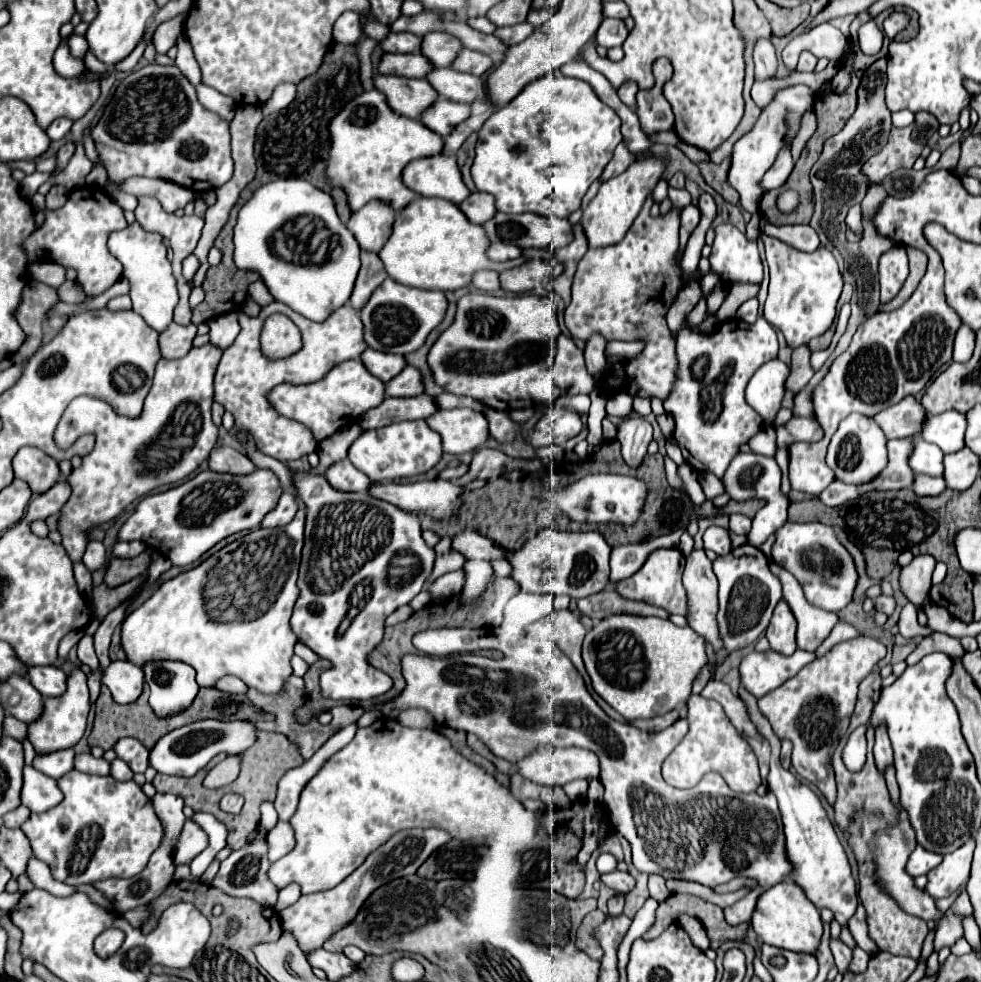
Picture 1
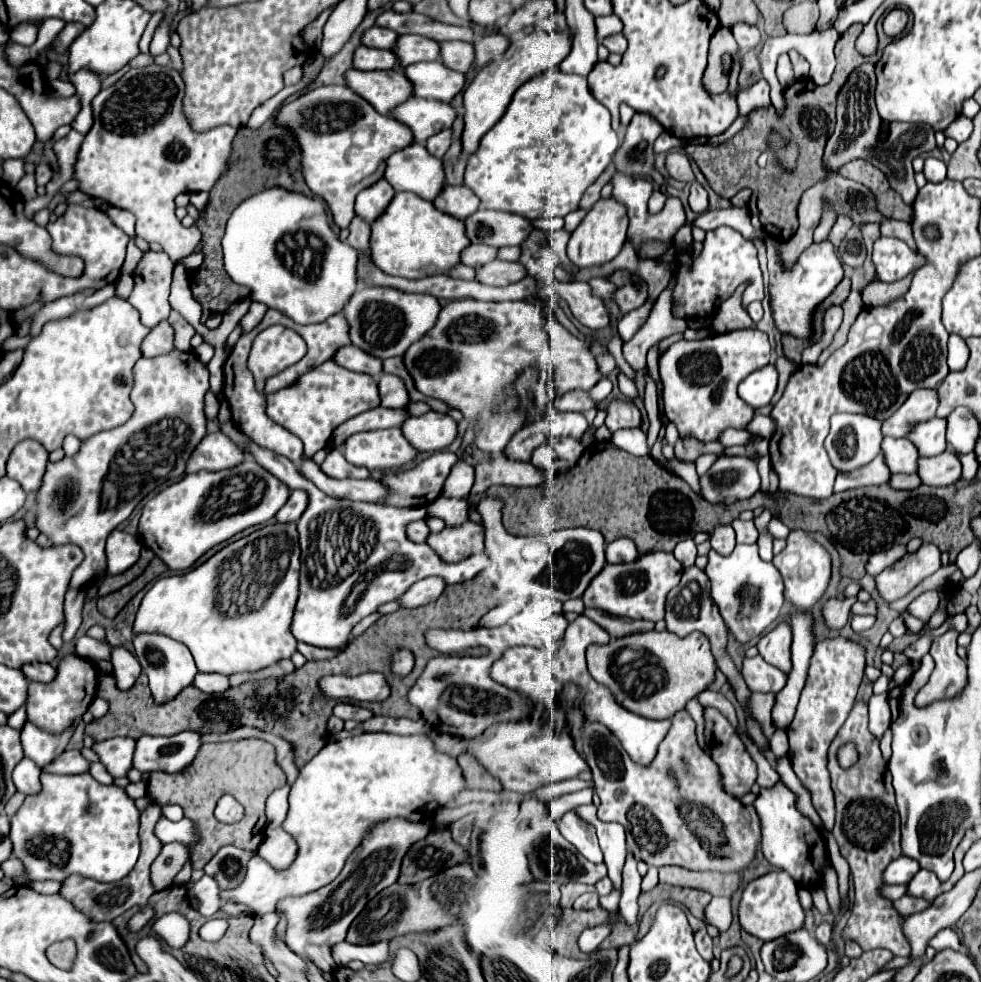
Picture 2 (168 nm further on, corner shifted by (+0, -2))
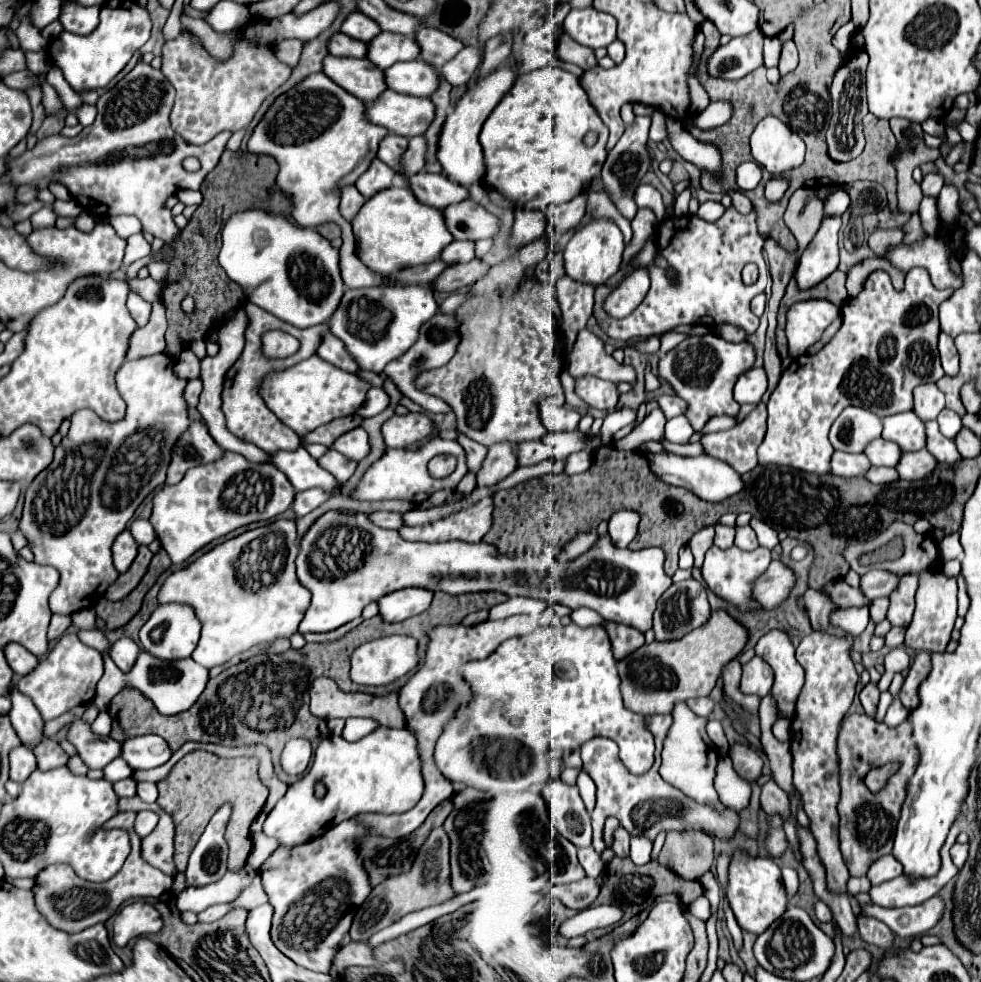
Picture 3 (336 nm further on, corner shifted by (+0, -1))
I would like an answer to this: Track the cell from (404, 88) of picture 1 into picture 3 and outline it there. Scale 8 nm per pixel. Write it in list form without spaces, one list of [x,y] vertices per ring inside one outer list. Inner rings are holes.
[[[329,55],[323,61],[323,73],[363,103],[373,103],[387,89],[383,71],[369,59],[347,59]]]

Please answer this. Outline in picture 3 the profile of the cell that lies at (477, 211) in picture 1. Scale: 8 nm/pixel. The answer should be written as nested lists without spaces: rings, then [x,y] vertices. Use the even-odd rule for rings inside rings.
[[[415,173],[411,177],[411,191],[421,203],[435,209],[443,209],[451,203],[461,203],[463,199],[469,199],[467,187],[461,187],[445,175],[433,173]]]

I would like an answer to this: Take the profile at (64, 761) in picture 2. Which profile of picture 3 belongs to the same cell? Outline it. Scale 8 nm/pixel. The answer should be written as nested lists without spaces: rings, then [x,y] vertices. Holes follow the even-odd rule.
[[[45,739],[43,743],[39,743],[33,753],[37,757],[37,767],[41,771],[63,767],[63,765],[67,765],[67,759],[69,759],[69,755],[53,739]]]

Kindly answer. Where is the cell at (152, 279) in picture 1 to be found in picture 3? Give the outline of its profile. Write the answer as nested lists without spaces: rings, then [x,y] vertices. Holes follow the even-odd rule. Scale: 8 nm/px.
[[[129,293],[127,307],[129,307],[131,315],[135,317],[135,321],[139,323],[139,327],[147,325],[149,315],[151,315],[151,303],[149,303],[149,301],[145,301],[145,299],[143,299],[141,295],[137,295],[137,293]]]

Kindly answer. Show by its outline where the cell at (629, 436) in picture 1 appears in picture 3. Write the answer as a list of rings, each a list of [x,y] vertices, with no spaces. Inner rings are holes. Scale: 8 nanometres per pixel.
[[[579,377],[575,379],[575,393],[593,409],[615,411],[619,403],[619,393],[615,383],[603,381],[597,377]]]

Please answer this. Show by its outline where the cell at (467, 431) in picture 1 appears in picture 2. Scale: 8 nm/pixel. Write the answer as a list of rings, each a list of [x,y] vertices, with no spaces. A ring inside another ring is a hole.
[[[429,410],[423,416],[407,418],[399,426],[405,440],[419,452],[445,450],[457,436],[457,422],[449,416]]]

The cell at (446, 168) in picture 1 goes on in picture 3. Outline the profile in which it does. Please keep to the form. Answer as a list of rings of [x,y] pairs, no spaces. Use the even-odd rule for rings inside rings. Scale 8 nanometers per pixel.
[[[387,135],[381,145],[379,145],[379,159],[383,159],[383,163],[387,163],[397,175],[401,175],[401,179],[405,181],[405,185],[409,187],[411,185],[411,177],[409,175],[403,175],[403,161],[401,161],[401,155],[403,151],[407,151],[407,143],[409,139],[407,137],[401,137],[401,135]]]

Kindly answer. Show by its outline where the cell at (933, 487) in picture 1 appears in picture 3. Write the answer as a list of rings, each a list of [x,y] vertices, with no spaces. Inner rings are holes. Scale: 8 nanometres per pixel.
[[[871,467],[865,477],[875,485],[885,485],[885,483],[899,481],[899,473],[891,467]]]

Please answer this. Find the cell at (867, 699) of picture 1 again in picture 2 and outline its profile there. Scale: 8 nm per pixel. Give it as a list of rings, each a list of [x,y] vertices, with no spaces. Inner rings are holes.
[[[857,702],[849,714],[849,718],[845,720],[845,724],[841,726],[839,734],[835,736],[835,740],[831,742],[829,748],[829,772],[831,772],[831,784],[833,784],[833,792],[835,792],[835,810],[837,810],[837,820],[835,820],[835,828],[833,828],[833,836],[839,844],[841,856],[849,862],[851,866],[851,878],[853,878],[853,886],[855,886],[855,902],[851,906],[851,916],[847,920],[847,926],[843,930],[843,938],[845,940],[855,940],[863,950],[873,950],[873,948],[885,948],[889,950],[893,956],[909,956],[909,944],[899,928],[899,912],[893,908],[893,904],[889,900],[883,900],[879,896],[879,886],[883,886],[881,874],[883,868],[901,856],[901,836],[899,836],[899,812],[897,812],[897,804],[895,804],[895,794],[893,794],[893,786],[891,786],[891,774],[887,768],[887,762],[881,756],[879,750],[879,740],[869,732],[867,728],[867,702]],[[843,744],[855,744],[857,748],[857,762],[851,768],[841,768],[837,762],[837,750]]]

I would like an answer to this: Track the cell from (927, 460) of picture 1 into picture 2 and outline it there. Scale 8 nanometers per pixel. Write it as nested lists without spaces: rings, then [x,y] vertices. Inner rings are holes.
[[[885,436],[881,444],[881,452],[885,456],[885,464],[893,474],[915,474],[915,460],[919,454],[915,446],[907,438],[891,438]]]

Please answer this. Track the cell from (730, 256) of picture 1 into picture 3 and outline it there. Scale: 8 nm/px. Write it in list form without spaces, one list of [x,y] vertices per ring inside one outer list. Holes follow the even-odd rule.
[[[729,207],[725,215],[715,223],[707,223],[699,217],[673,217],[659,225],[657,243],[659,253],[669,261],[675,279],[667,275],[667,269],[659,269],[649,263],[647,267],[651,275],[651,289],[641,307],[637,307],[629,317],[611,319],[603,313],[601,303],[613,287],[597,287],[595,291],[593,315],[611,339],[627,341],[633,337],[649,337],[665,333],[679,325],[715,327],[719,323],[731,323],[745,329],[747,335],[751,335],[759,327],[759,317],[751,313],[749,303],[755,295],[765,291],[771,275],[761,255],[763,237],[757,231],[755,213],[741,215],[733,207]],[[747,263],[757,263],[759,267],[759,281],[753,285],[741,283],[741,269]]]

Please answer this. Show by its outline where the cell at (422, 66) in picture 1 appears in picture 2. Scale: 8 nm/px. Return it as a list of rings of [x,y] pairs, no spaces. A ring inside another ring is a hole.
[[[357,46],[353,52],[353,68],[359,70],[391,70],[397,66],[397,56],[391,50],[377,50],[367,46]]]

